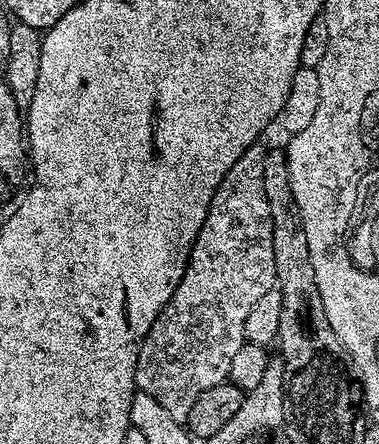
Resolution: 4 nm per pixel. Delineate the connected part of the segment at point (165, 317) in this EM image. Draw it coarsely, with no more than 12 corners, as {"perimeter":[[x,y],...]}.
{"perimeter":[[266,155],[230,166],[140,344],[137,389],[187,421],[276,287]]}

